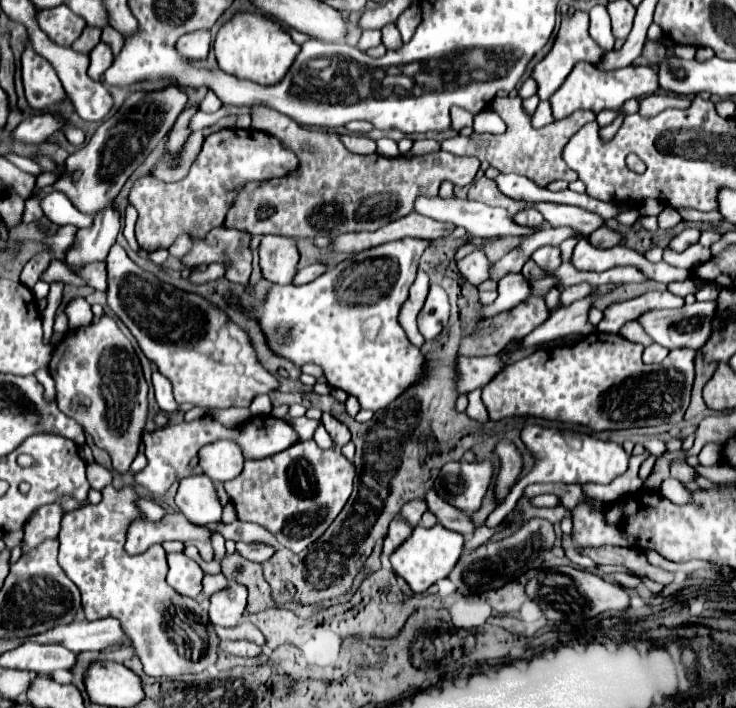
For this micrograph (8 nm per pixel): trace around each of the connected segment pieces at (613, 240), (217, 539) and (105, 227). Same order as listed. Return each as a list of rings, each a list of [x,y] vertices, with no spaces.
[[[602,226],[602,230],[596,230],[594,234],[588,236],[588,242],[592,246],[598,246],[598,248],[612,248],[612,246],[616,246],[616,244],[622,242],[622,234],[616,232],[616,230],[612,230],[612,228]]]
[[[212,530],[212,546],[214,546],[214,558],[216,560],[222,560],[226,550],[224,550],[224,536],[218,532],[218,530]]]
[[[108,206],[102,210],[102,214],[94,216],[94,224],[90,228],[82,228],[76,234],[76,244],[68,256],[66,262],[72,268],[82,266],[84,262],[94,262],[94,260],[104,260],[110,246],[116,242],[116,236],[120,232],[120,214],[114,206]]]

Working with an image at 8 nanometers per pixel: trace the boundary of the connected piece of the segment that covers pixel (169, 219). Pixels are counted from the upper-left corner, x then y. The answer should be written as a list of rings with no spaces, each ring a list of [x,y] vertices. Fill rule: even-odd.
[[[222,130],[212,134],[190,172],[174,184],[166,184],[152,176],[142,176],[132,188],[132,206],[138,210],[136,222],[136,240],[138,246],[146,252],[154,252],[160,248],[168,248],[180,232],[204,236],[208,230],[220,226],[226,218],[226,212],[234,200],[234,196],[248,182],[254,180],[270,180],[276,176],[286,176],[296,170],[298,158],[294,152],[282,148],[276,136],[260,132],[260,130]]]

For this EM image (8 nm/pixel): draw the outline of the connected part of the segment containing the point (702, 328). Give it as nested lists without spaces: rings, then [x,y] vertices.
[[[694,302],[686,304],[676,310],[654,310],[638,318],[638,322],[644,326],[644,330],[658,342],[660,346],[666,346],[668,350],[672,348],[694,348],[700,350],[712,334],[712,320],[716,314],[716,302]]]

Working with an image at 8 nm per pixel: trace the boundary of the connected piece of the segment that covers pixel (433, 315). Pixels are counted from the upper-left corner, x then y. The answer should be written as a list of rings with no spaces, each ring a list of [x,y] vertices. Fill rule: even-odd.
[[[436,284],[430,286],[424,308],[418,314],[418,326],[422,336],[426,340],[436,338],[442,332],[442,328],[448,324],[448,314],[450,314],[450,304],[444,288]]]

